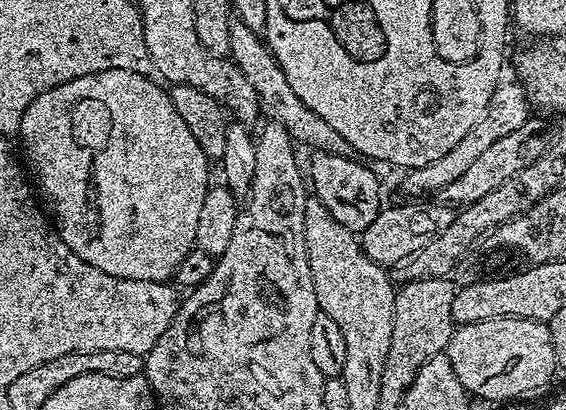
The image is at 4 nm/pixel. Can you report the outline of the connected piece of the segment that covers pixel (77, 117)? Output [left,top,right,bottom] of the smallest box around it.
[19,70,211,284]

